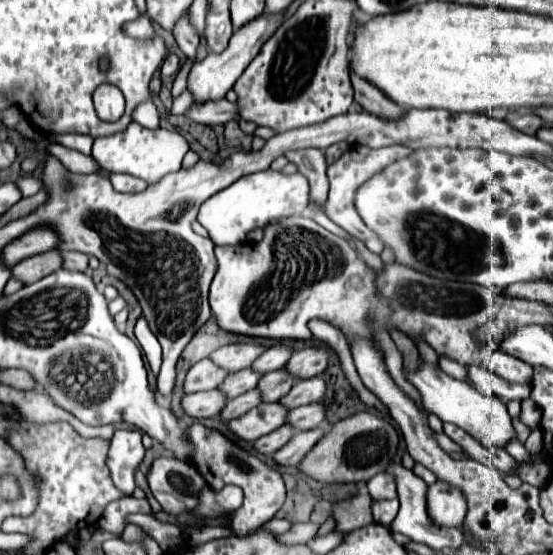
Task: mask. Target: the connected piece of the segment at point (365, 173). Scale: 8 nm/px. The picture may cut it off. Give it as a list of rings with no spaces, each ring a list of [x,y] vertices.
[[[353,146],[349,148],[337,162],[333,162],[327,168],[327,176],[331,182],[331,190],[328,192],[327,201],[325,202],[326,215],[343,230],[347,230],[351,236],[359,238],[365,242],[365,246],[375,252],[381,254],[383,250],[383,242],[379,242],[379,236],[359,218],[357,210],[355,210],[355,190],[359,186],[363,186],[363,182],[367,182],[369,178],[373,178],[375,174],[379,174],[379,170],[383,170],[385,166],[389,166],[391,162],[397,162],[399,158],[407,158],[407,154],[411,154],[413,150],[407,150],[407,146],[385,146],[385,148],[367,148],[367,146]]]

